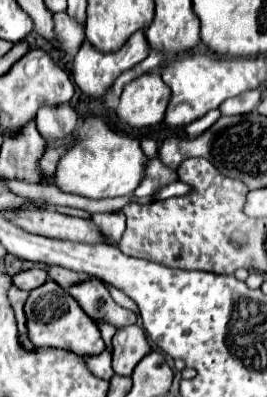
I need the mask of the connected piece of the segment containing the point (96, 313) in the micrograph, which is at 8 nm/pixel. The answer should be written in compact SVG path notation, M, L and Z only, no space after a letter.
M89 280L79 286L73 286L69 292L93 320L105 318L115 328L135 324L135 320L137 320L131 310L127 310L127 308L119 306L115 300L111 300L109 290L99 280Z

